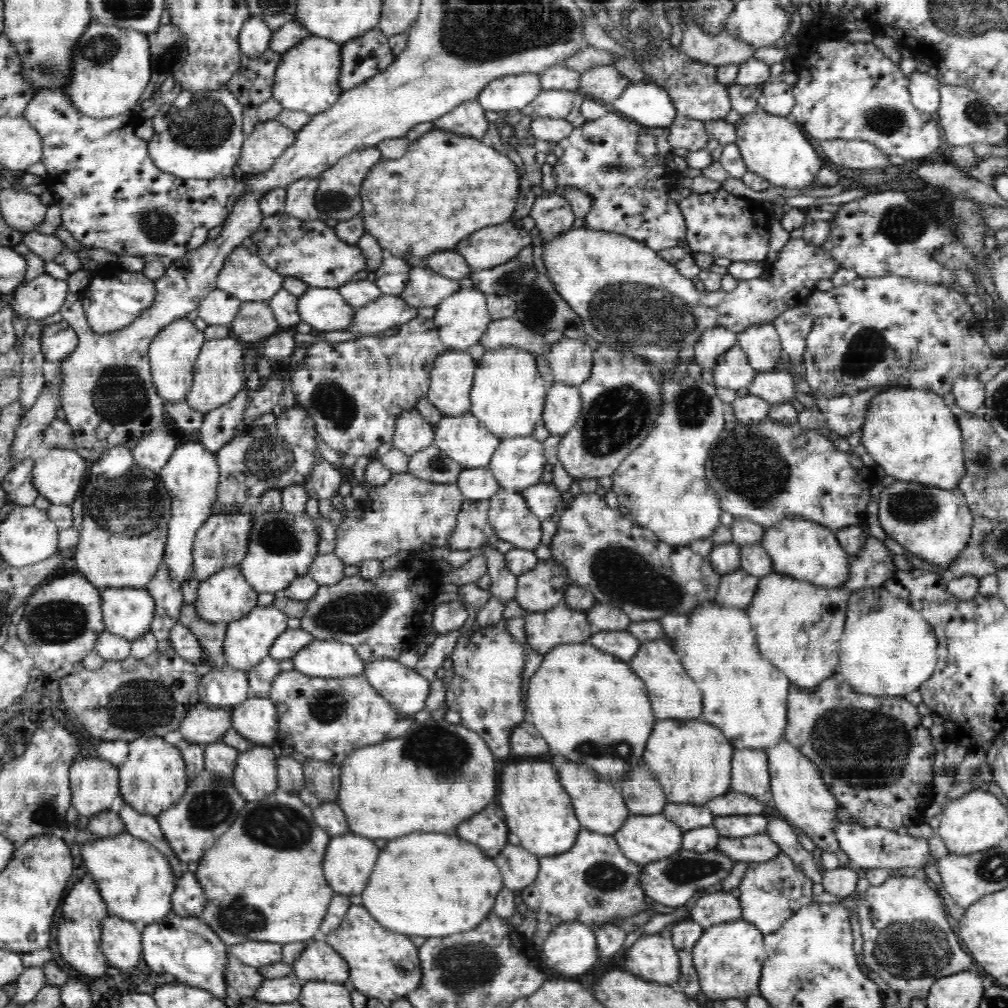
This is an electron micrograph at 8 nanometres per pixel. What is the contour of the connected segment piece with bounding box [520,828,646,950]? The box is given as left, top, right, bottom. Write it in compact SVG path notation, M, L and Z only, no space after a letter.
M583 828L568 852L539 857L539 864L536 881L520 892L523 903L535 912L538 921L538 929L530 940L536 950L540 950L558 924L580 922L595 932L614 918L624 920L646 911L646 892L642 886L644 865L629 861L614 836Z

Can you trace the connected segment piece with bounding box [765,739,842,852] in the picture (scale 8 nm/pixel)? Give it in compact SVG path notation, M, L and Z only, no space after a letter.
M785 739L772 749L765 751L771 774L772 809L798 831L810 837L820 850L836 852L840 850L835 829L842 821L839 817L839 799L828 789L827 783L820 777L818 767L804 756L793 744Z

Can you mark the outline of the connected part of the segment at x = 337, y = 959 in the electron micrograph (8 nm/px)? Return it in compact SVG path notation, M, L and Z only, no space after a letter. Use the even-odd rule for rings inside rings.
M324 939L308 940L300 958L293 964L293 974L302 983L326 981L343 983L348 980L348 963Z

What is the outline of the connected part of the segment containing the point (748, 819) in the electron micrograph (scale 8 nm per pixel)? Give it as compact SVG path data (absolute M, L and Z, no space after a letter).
M765 814L738 816L713 816L713 824L722 838L746 838L767 834L768 819Z

